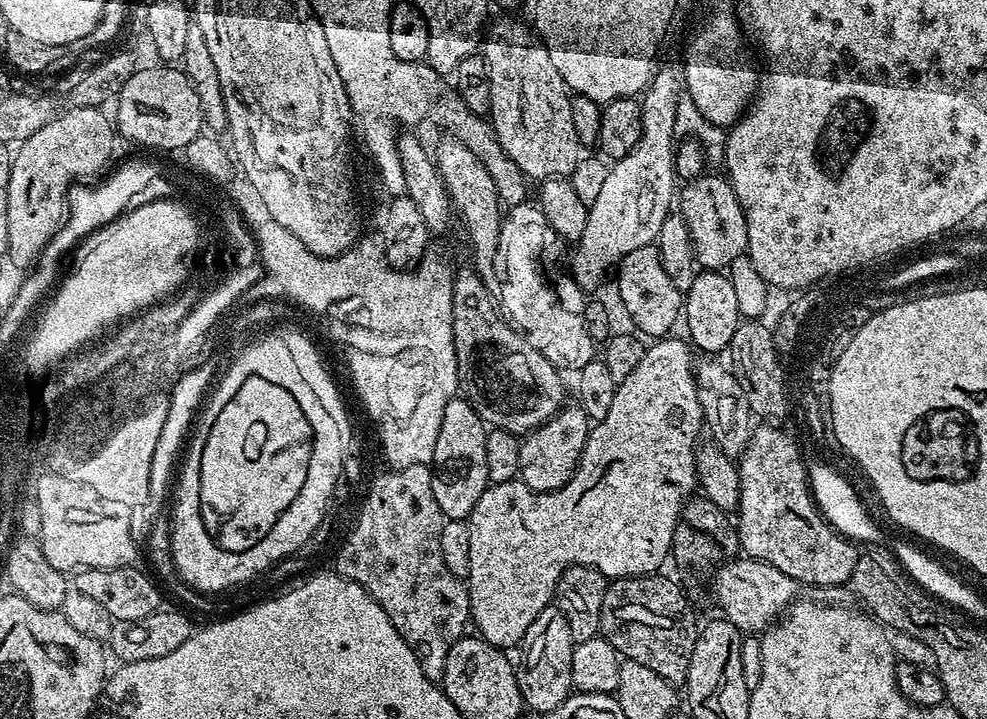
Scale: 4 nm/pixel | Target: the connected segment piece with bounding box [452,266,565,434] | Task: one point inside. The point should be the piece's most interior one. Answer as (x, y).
(512, 386)

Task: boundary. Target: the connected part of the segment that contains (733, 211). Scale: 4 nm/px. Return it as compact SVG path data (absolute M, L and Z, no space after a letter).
M701 174L695 179L689 179L684 184L685 188L679 189L678 214L690 230L697 265L704 270L724 270L734 262L734 258L748 251L746 218L727 179L723 175L708 175Z

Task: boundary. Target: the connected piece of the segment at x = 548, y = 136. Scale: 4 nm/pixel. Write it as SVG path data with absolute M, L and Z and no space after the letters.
M504 14L501 20L493 19L486 28L486 39L482 44L482 55L486 66L488 67L488 73L490 74L490 94L492 95L492 110L490 113L490 121L494 131L497 132L497 140L502 146L502 150L505 154L517 164L518 169L524 172L529 181L539 182L542 180L559 180L561 178L571 177L572 171L577 166L580 158L582 157L582 145L578 134L574 130L574 121L570 119L570 102L572 96L570 95L570 89L566 86L566 82L562 78L562 74L558 74L558 69L554 66L554 61L551 60L548 48L544 44L543 40L536 35L535 31L531 27L528 28L520 20L515 20L515 15Z

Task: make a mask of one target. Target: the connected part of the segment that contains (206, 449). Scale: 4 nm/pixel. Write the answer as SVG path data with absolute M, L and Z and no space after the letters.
M257 375L238 388L235 398L224 407L224 414L212 416L212 428L207 429L208 436L204 434L200 464L196 464L196 516L200 516L200 528L204 528L204 536L216 552L244 556L244 564L248 564L252 552L268 540L268 535L272 536L275 524L296 503L296 496L308 482L308 468L312 468L312 456L316 456L316 426L312 421L292 388Z

